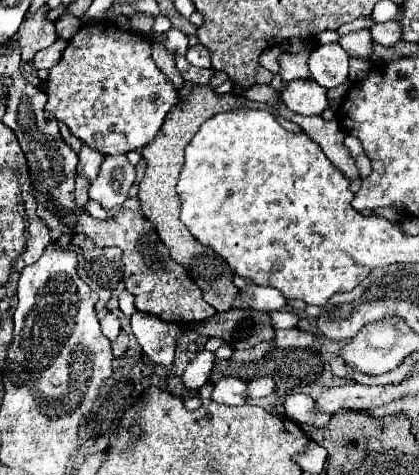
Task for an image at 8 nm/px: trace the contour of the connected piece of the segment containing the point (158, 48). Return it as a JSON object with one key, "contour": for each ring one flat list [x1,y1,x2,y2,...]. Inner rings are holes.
{"contour":[[154,41,152,53,154,53,156,65,160,69,164,69,172,81,182,81,178,71,176,71,176,65,174,65,174,55,168,55,168,51,164,51,164,41]]}

